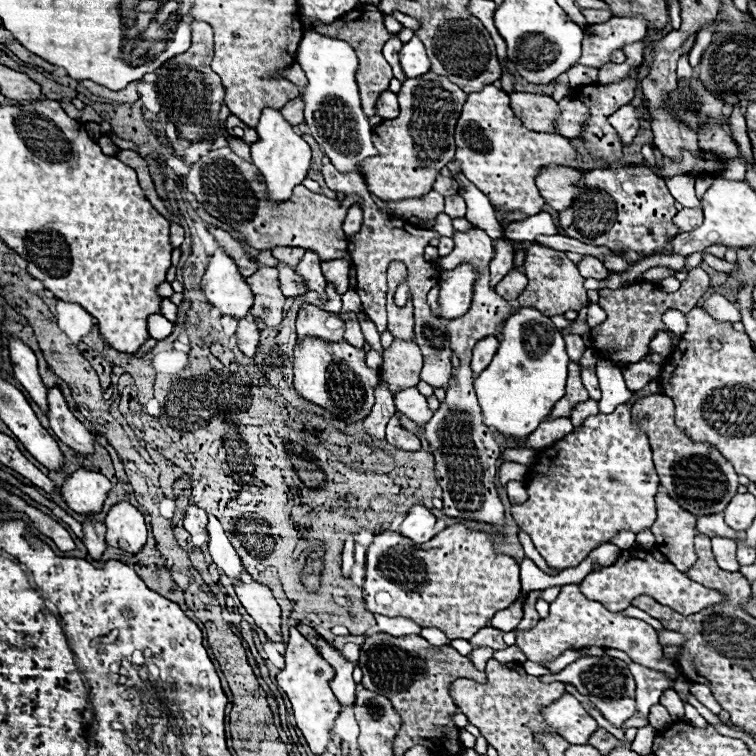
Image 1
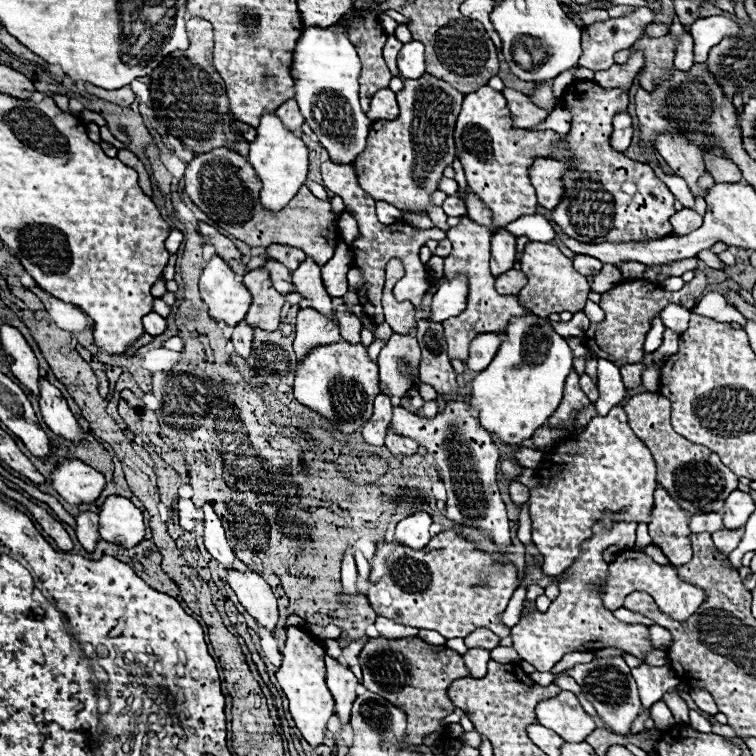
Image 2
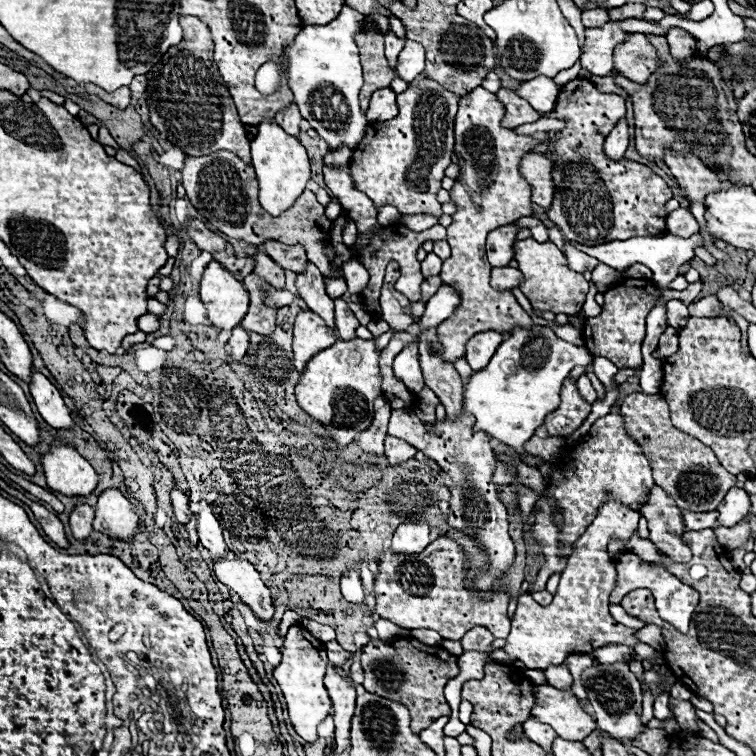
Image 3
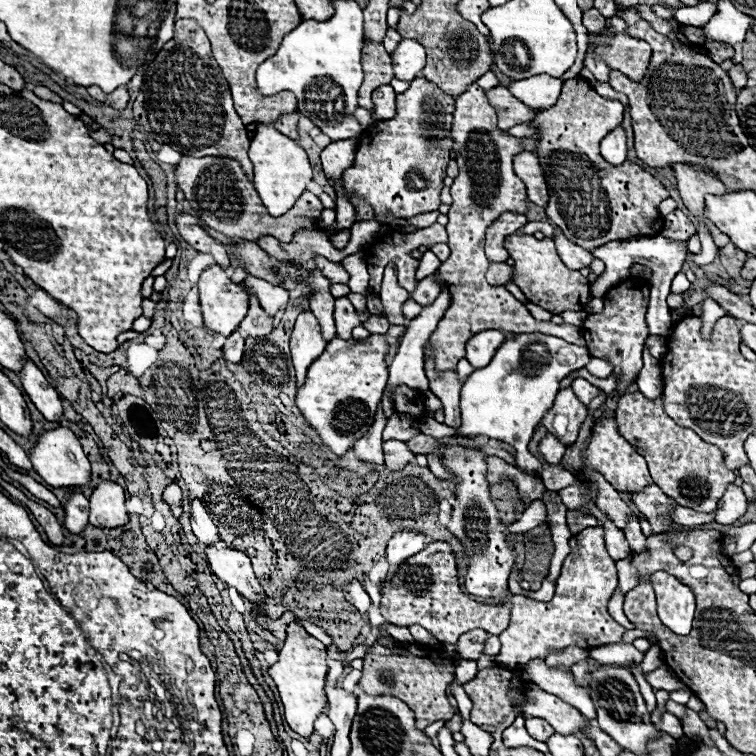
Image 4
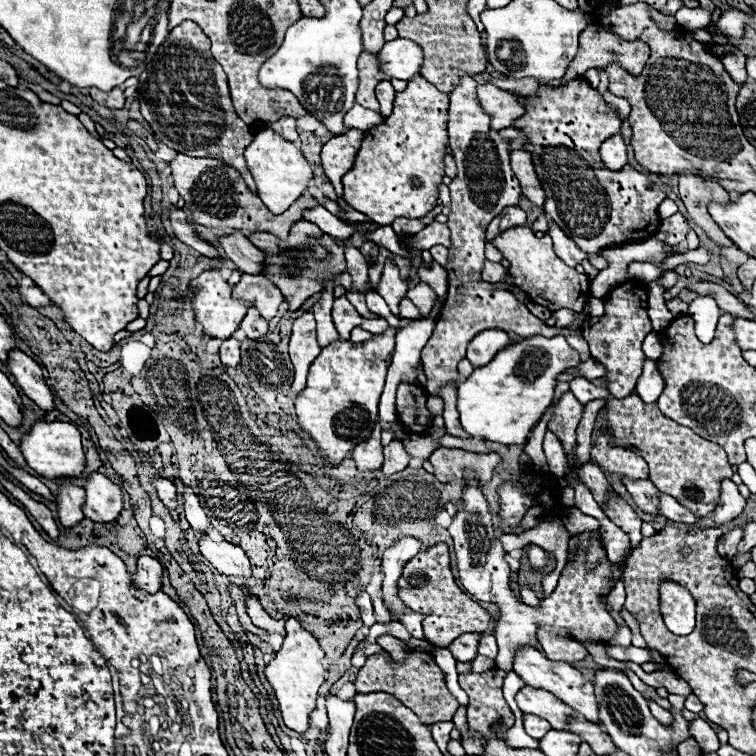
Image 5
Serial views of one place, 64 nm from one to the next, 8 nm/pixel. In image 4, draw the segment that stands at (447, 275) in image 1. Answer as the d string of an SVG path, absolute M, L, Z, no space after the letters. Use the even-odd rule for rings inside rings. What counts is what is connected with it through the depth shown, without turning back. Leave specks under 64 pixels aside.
M444 288L444 290L440 292L440 296L434 300L432 306L424 308L418 318L414 318L414 320L408 322L406 332L404 332L402 338L400 338L398 352L396 352L392 364L390 364L390 376L388 376L388 384L386 384L386 388L384 388L384 396L382 396L382 412L384 412L386 418L390 418L390 416L394 414L394 400L392 400L392 396L394 396L394 388L396 388L396 386L406 384L406 386L416 388L416 390L420 390L420 392L428 390L428 378L426 378L426 374L424 374L424 342L426 342L426 340L432 336L432 332L436 330L436 324L442 320L444 312L448 310L448 308L446 308L448 304L450 304L450 292Z

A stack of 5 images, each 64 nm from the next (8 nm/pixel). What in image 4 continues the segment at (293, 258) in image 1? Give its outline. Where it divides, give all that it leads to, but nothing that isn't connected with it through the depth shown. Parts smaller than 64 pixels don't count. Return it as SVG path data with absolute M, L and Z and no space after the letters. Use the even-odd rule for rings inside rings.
M298 230L294 234L294 240L290 244L284 244L276 240L274 236L262 236L256 240L256 244L268 252L276 260L292 260L296 264L304 264L304 268L314 270L314 258L324 256L332 262L340 262L346 256L346 248L336 250L330 242L326 232L320 230Z

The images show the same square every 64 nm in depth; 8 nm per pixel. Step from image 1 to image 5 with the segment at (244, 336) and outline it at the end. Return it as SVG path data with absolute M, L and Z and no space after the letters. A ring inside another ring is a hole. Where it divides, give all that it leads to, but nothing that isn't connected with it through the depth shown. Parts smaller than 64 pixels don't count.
M228 338L220 346L220 360L224 366L236 368L240 364L240 342L234 338Z

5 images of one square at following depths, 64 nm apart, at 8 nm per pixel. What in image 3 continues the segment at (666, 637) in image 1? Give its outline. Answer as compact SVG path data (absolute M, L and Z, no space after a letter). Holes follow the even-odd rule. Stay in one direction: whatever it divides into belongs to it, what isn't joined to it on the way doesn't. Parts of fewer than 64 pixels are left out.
M654 624L645 625L643 628L638 630L638 632L636 632L636 638L641 642L650 645L655 650L660 651L665 648L661 628Z

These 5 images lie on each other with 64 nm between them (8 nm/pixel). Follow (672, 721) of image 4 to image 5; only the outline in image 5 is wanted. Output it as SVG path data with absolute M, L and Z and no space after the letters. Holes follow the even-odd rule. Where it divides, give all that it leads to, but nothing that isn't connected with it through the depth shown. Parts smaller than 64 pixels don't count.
M650 700L650 710L656 716L656 720L660 720L662 724L672 724L672 714L668 710L664 710L662 706L658 706L654 700Z

